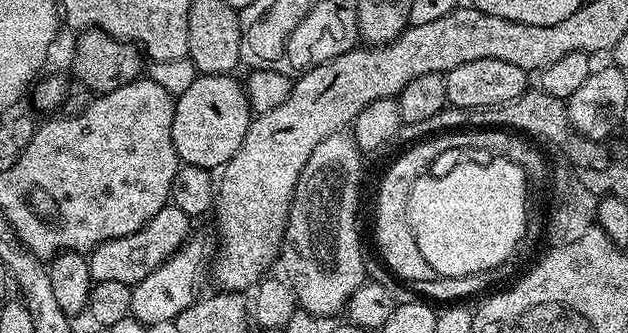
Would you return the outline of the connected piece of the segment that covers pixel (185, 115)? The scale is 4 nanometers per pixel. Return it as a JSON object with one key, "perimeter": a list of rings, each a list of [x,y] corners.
{"perimeter":[[[227,73],[198,75],[187,91],[176,94],[171,135],[178,158],[184,164],[220,170],[239,151],[249,130],[251,110],[244,84]]]}

